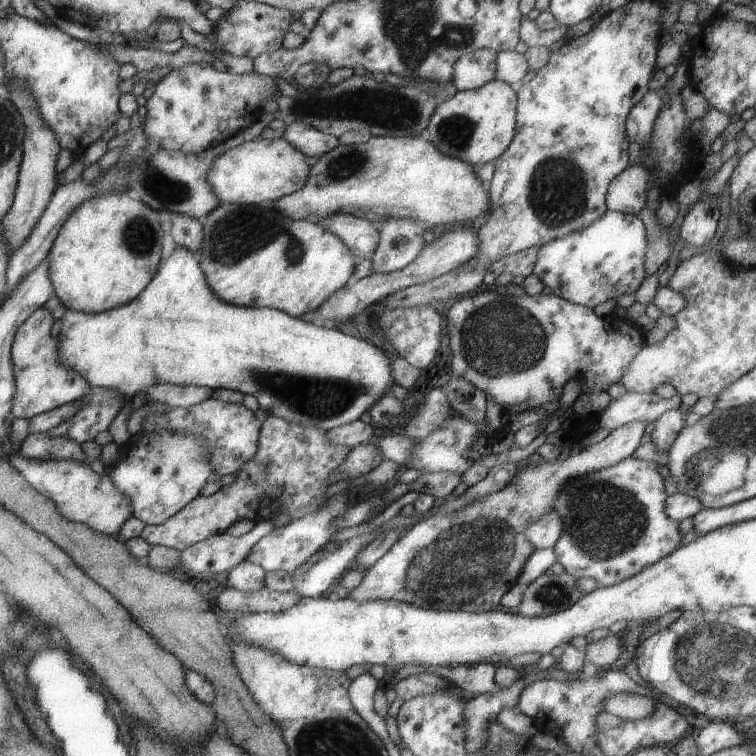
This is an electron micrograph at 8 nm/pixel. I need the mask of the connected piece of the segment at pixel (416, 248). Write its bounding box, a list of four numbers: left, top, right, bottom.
[372,218,429,273]

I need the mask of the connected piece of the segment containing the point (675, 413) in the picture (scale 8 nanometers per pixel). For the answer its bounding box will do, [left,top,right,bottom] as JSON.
[650,408,686,452]

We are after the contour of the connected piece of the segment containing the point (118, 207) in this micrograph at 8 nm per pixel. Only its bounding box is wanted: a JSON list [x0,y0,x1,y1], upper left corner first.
[47,192,163,314]

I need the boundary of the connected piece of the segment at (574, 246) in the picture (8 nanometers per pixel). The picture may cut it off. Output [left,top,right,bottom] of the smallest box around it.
[533,210,647,309]

